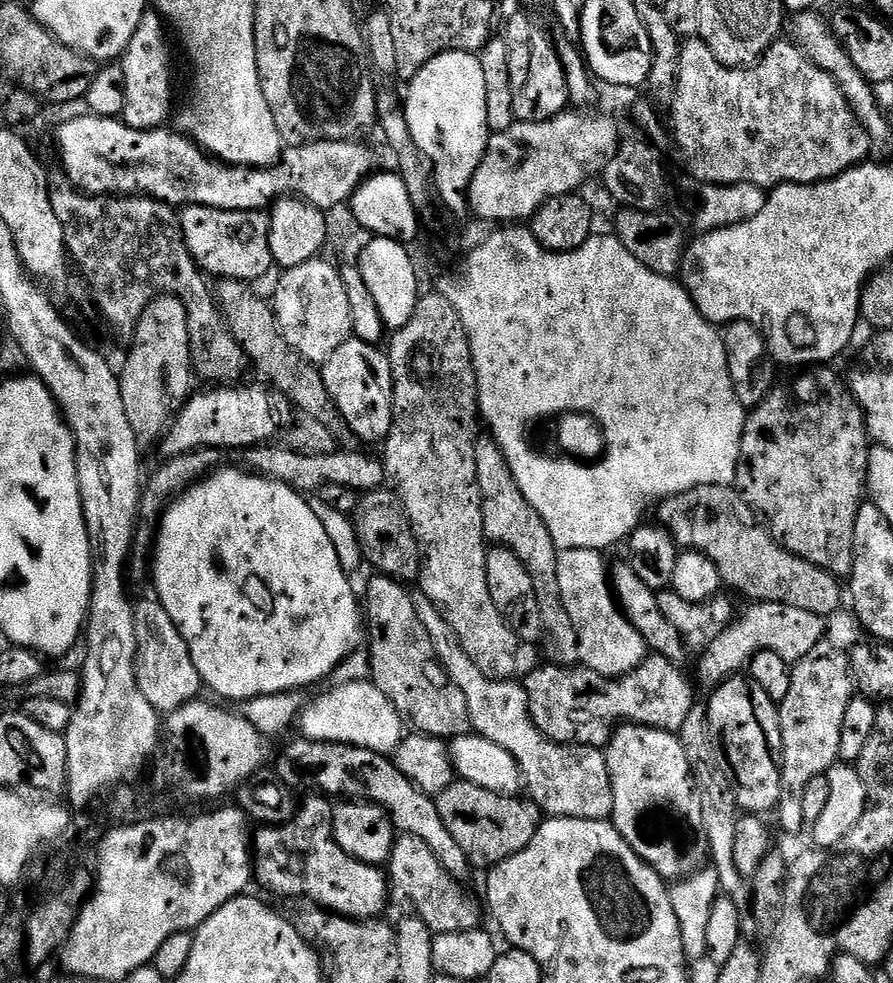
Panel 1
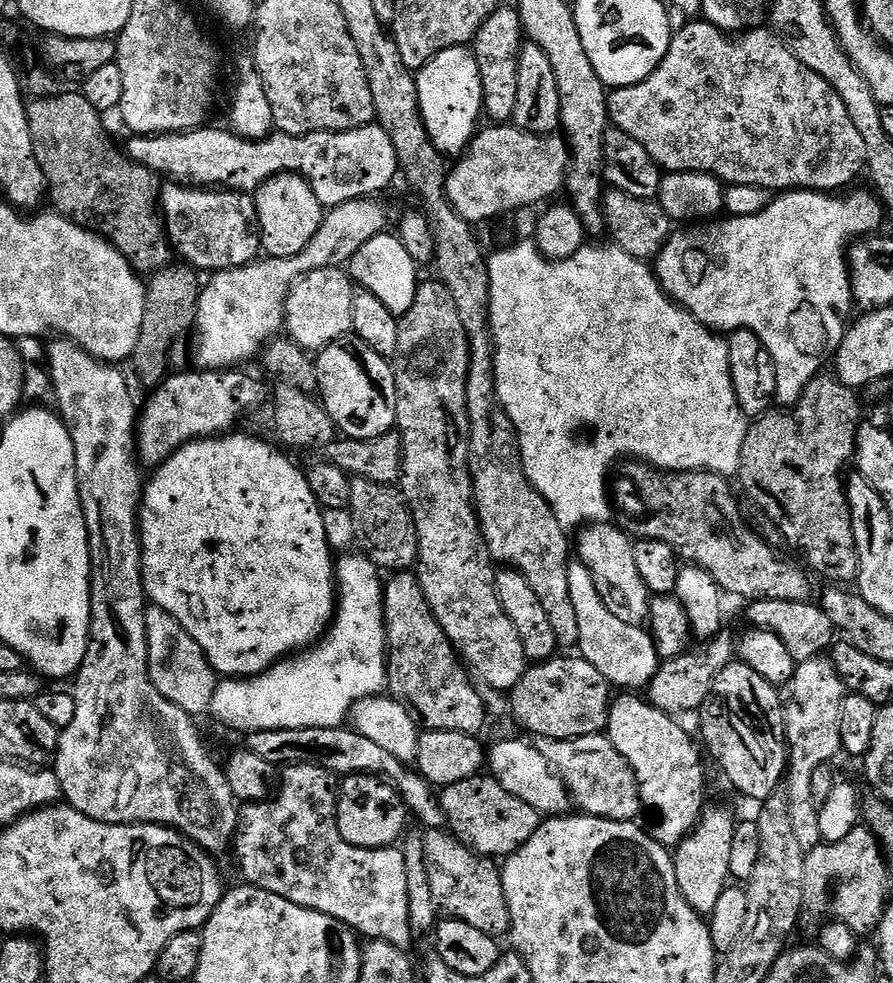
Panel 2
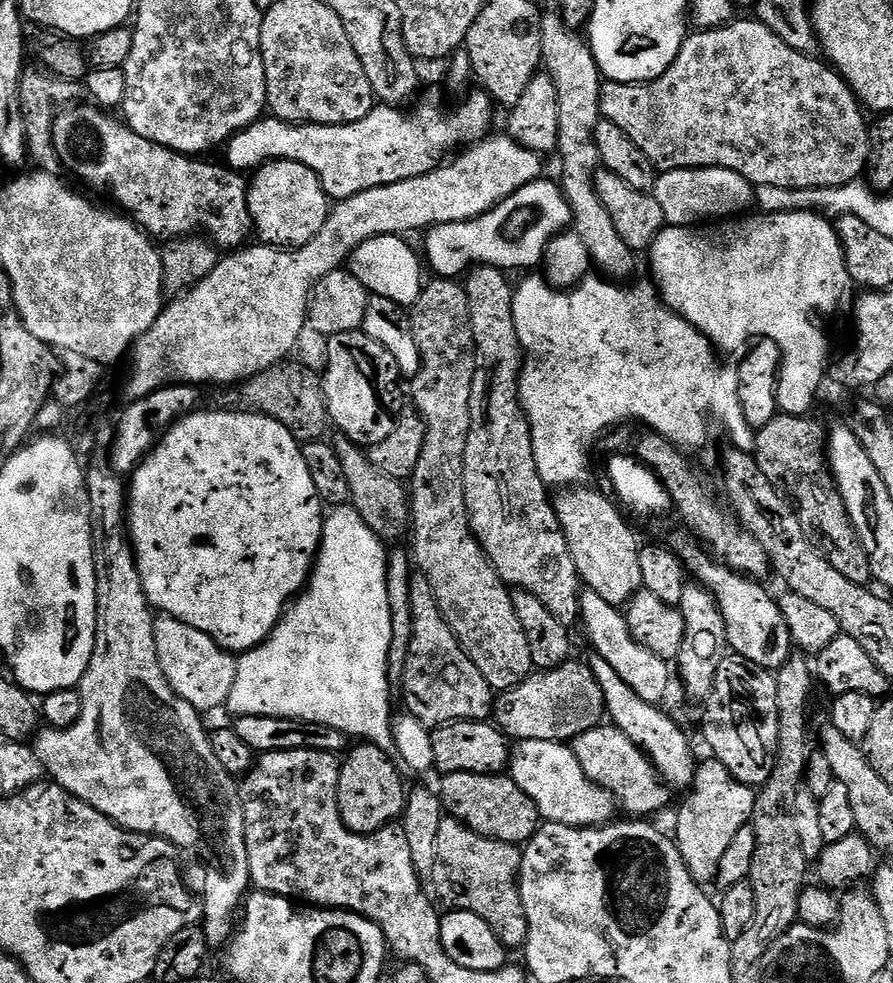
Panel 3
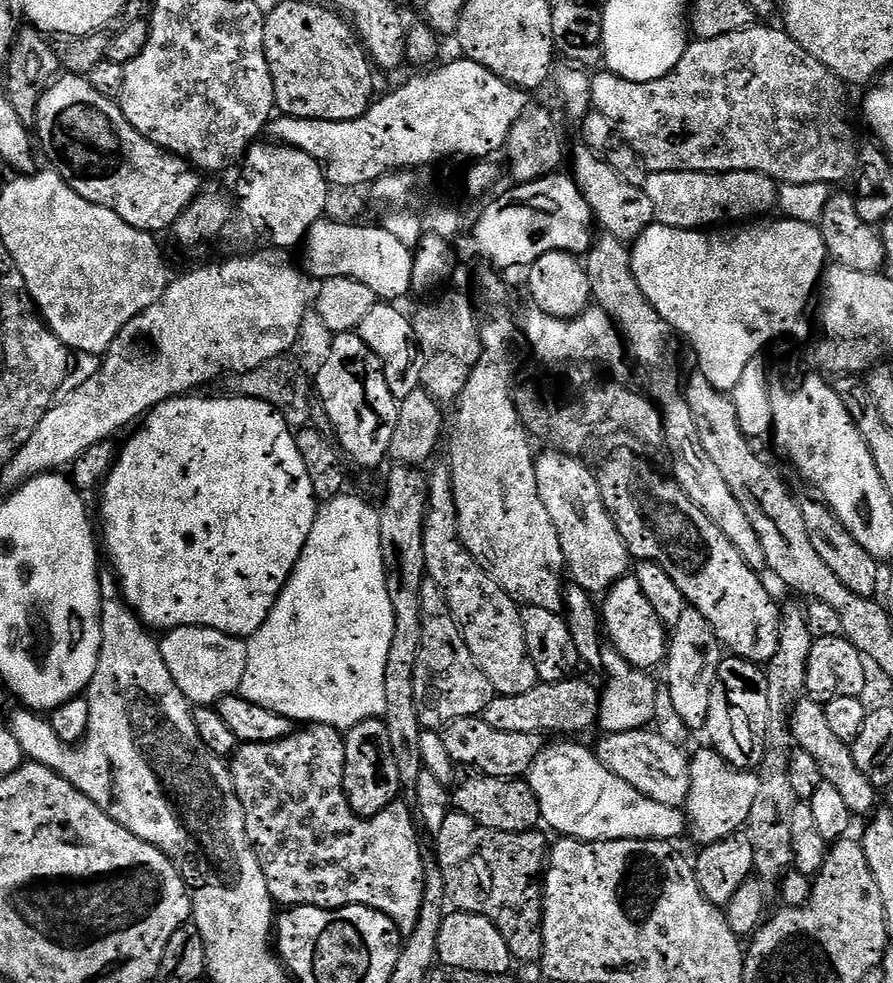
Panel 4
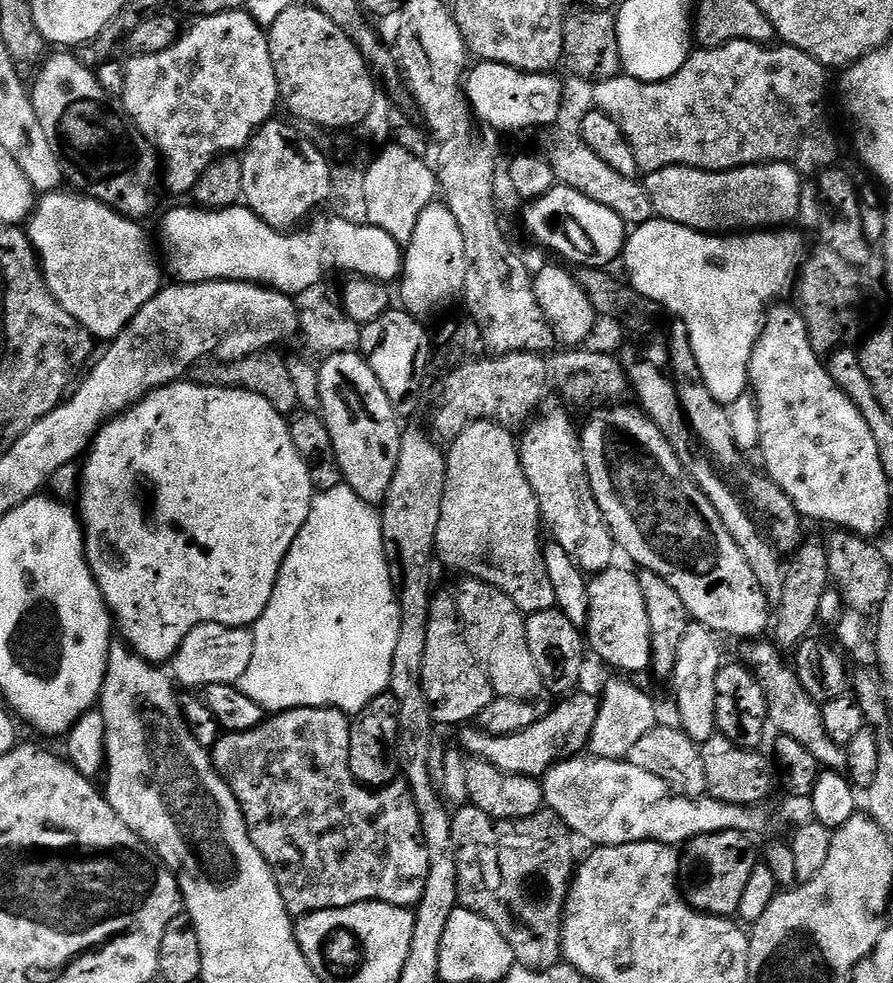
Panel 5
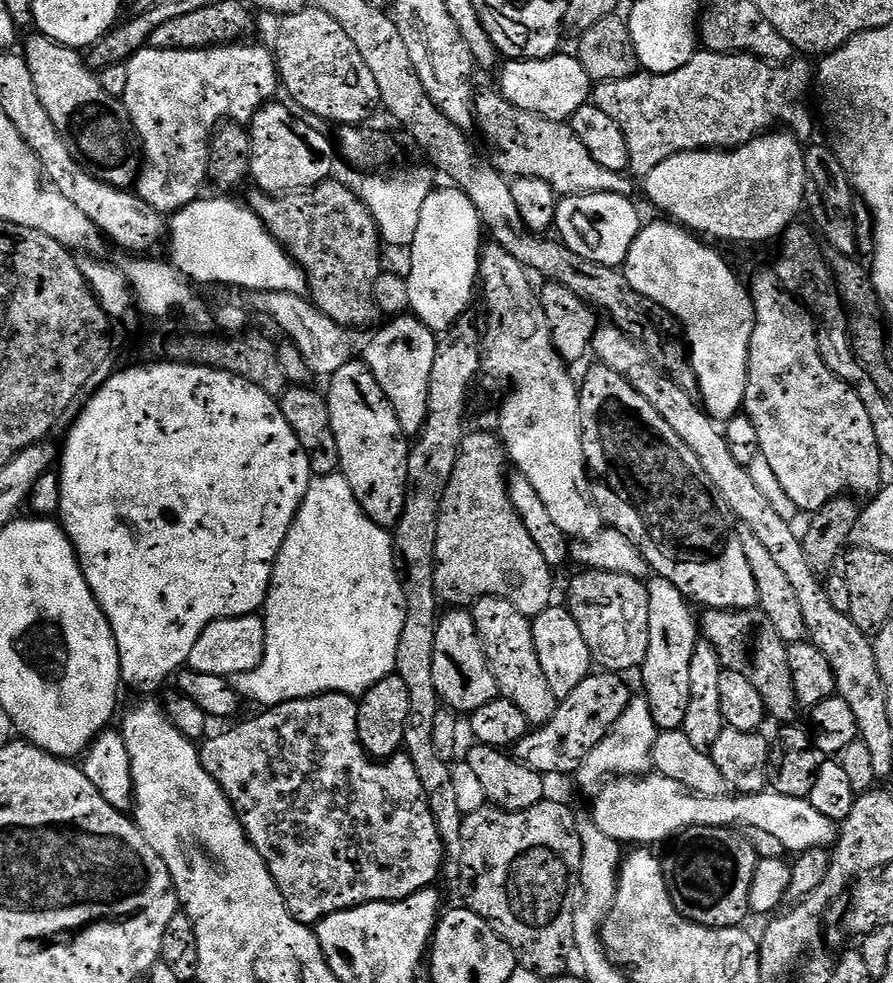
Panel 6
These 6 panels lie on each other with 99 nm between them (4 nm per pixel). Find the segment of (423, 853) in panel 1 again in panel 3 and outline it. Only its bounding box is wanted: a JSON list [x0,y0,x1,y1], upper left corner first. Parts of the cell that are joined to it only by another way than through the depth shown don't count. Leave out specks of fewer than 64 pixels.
[430,818,528,950]

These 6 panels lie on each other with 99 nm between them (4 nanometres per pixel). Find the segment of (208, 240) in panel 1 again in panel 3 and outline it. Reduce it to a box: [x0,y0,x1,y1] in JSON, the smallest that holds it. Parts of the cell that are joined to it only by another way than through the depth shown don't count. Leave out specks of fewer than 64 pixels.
[54,102,253,250]

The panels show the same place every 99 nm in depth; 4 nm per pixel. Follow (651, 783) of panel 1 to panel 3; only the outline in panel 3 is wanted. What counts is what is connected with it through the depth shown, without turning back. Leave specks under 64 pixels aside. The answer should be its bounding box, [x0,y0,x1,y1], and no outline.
[586,654,698,790]

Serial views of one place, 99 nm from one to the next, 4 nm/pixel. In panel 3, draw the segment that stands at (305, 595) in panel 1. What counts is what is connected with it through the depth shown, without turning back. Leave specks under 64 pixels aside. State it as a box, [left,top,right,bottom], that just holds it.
[126,410,326,654]

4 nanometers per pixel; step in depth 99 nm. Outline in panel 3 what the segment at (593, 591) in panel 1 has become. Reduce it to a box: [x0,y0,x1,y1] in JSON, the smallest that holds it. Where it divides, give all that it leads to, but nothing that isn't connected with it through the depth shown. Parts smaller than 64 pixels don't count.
[580,590,669,705]

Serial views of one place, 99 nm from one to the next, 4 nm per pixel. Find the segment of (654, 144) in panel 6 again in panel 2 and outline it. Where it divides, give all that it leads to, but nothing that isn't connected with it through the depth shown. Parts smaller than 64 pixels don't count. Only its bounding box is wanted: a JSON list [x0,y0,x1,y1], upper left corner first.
[608,22,866,194]

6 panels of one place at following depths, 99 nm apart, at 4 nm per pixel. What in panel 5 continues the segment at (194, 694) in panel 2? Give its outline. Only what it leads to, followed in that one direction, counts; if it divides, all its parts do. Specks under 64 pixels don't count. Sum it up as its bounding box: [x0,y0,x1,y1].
[170,624,253,690]

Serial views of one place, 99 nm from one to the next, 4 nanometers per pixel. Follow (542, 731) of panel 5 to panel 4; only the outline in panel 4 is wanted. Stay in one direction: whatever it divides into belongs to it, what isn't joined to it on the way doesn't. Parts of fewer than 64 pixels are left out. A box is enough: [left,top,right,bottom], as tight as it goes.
[442,716,546,780]

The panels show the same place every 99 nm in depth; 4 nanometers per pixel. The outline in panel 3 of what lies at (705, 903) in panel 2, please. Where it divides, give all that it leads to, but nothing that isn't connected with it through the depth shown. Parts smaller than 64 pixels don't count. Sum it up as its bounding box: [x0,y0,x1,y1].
[674,758,756,886]

